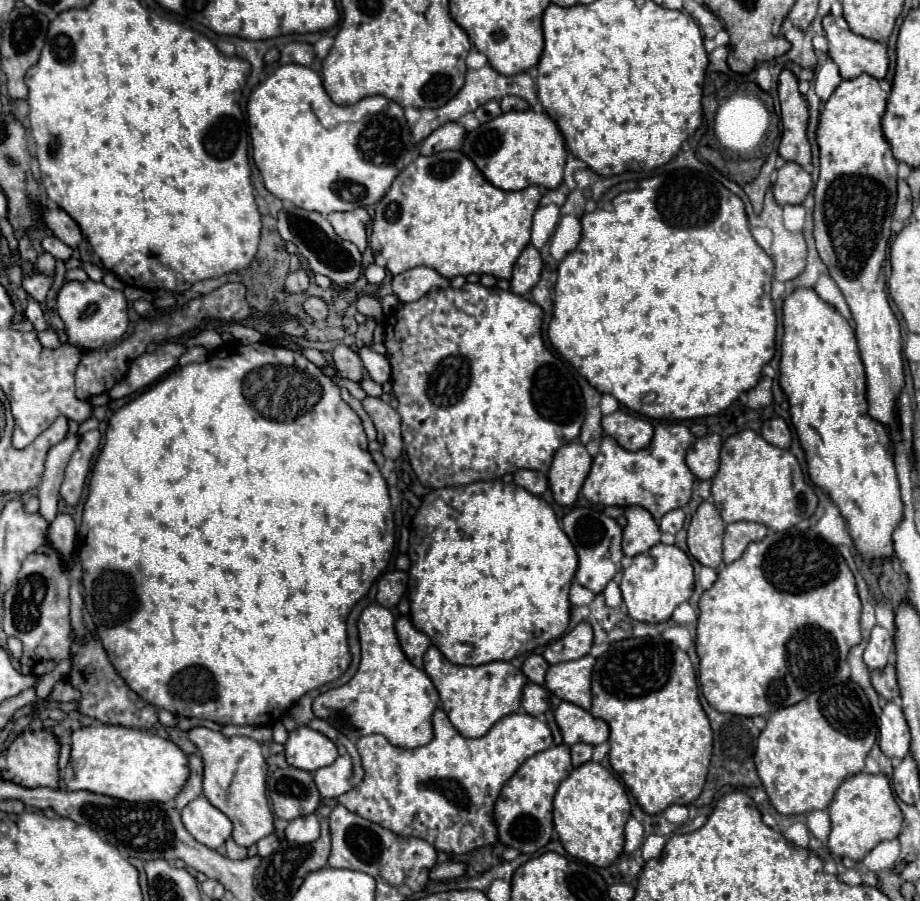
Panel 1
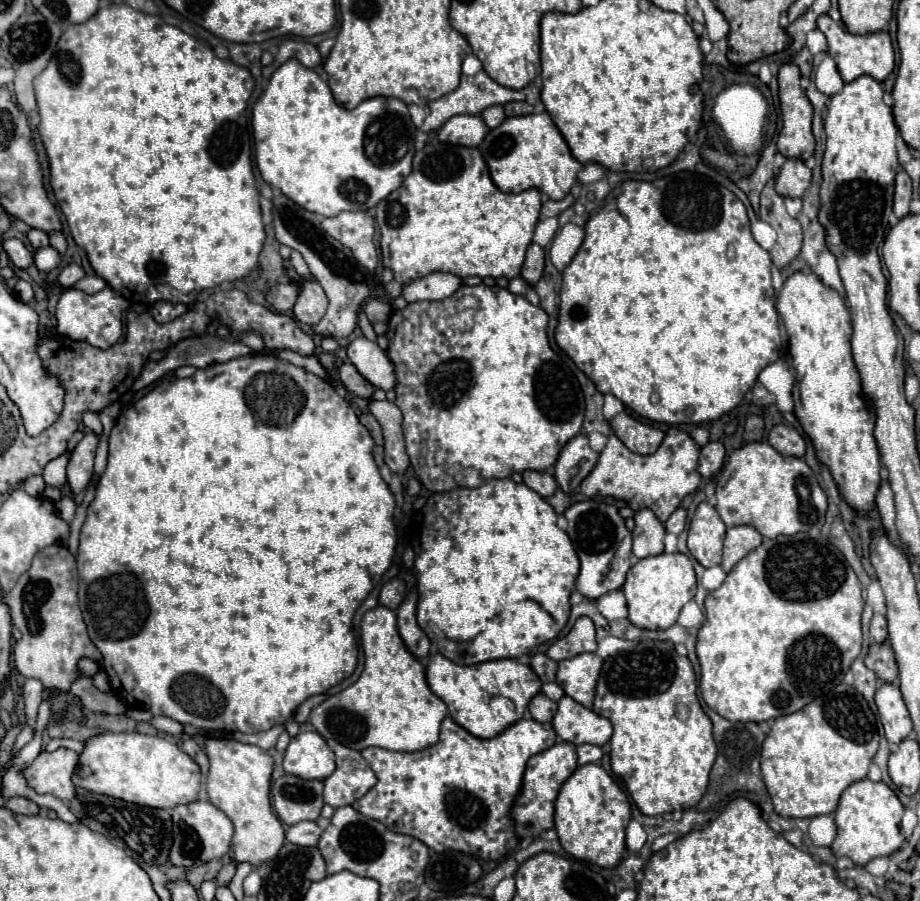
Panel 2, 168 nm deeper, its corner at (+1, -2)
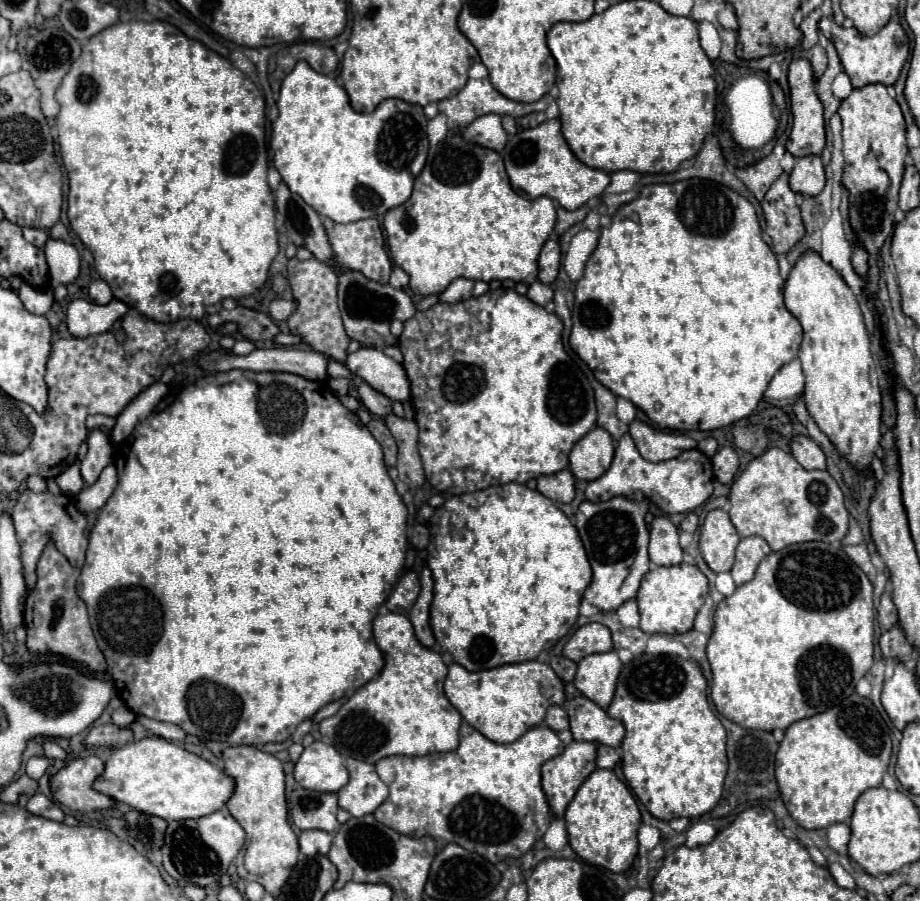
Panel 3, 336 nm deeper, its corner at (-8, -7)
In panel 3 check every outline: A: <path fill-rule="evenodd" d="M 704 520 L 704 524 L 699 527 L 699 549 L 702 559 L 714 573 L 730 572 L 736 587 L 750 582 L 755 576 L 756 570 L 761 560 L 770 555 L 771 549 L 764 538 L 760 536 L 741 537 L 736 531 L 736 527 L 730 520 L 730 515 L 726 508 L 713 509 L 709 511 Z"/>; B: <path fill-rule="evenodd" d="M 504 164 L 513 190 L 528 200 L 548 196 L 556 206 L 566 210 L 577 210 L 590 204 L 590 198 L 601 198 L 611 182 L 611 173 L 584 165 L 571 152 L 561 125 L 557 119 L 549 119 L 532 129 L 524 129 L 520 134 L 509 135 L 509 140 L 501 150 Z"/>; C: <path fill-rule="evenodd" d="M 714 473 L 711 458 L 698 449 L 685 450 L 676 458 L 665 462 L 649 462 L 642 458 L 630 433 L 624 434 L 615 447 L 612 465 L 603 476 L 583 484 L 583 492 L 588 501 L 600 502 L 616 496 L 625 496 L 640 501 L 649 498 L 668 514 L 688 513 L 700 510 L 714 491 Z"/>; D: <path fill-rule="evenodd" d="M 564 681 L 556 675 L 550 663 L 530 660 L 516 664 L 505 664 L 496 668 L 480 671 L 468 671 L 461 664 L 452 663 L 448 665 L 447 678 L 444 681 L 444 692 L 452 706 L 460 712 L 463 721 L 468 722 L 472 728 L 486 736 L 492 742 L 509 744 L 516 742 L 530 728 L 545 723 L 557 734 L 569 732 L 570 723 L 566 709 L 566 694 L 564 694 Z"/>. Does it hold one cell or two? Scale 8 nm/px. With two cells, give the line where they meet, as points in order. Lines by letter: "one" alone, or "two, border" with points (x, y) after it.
A: two, border (741, 537), (734, 550), (734, 560), (729, 571)
B: one
C: one
D: two, border (565, 706), (553, 704), (545, 712), (545, 722)

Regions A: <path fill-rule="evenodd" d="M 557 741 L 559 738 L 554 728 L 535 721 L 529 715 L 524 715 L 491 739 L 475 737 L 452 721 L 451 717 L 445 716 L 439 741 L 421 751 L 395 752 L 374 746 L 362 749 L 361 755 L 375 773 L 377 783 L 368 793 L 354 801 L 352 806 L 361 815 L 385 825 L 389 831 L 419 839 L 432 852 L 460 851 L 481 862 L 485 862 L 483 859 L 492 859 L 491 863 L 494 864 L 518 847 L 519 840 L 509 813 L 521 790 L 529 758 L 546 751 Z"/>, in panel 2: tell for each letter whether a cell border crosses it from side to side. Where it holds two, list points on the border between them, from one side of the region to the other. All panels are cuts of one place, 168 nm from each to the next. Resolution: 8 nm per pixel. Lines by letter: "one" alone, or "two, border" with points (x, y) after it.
A: one

